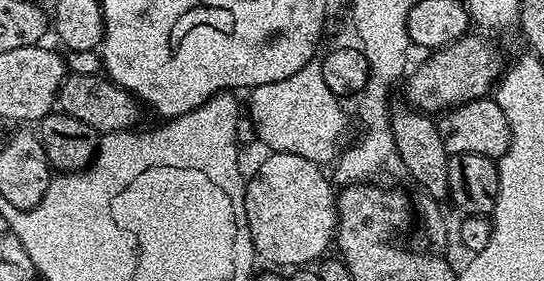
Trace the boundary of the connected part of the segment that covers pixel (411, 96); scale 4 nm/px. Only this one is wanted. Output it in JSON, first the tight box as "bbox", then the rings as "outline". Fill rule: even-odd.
{"bbox":[406,32,505,116],"outline":[[[474,32],[459,38],[453,44],[444,46],[426,55],[427,58],[415,71],[406,75],[406,105],[432,116],[454,107],[486,98],[494,91],[504,69],[505,61],[499,50],[487,38],[478,38]]]}

